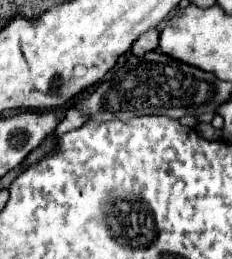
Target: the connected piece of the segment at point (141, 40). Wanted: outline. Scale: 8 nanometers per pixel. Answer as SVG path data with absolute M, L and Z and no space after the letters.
M150 29L144 35L140 35L134 45L132 45L132 53L136 57L142 57L148 51L154 51L158 47L158 29Z

